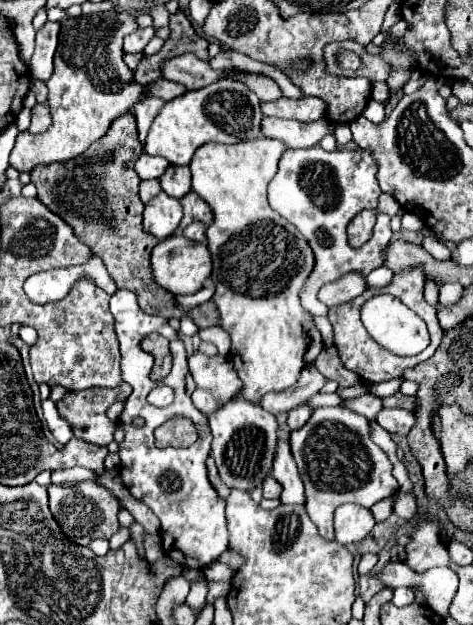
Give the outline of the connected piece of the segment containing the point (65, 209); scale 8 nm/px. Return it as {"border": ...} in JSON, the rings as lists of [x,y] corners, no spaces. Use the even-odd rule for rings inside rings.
{"border":[[[128,111],[112,121],[108,133],[94,141],[94,145],[76,161],[54,163],[36,167],[30,173],[32,183],[38,189],[38,199],[56,215],[60,215],[76,233],[76,237],[90,245],[96,257],[100,257],[116,281],[118,289],[128,289],[138,295],[138,303],[146,313],[160,315],[164,319],[182,317],[182,311],[174,303],[174,295],[154,283],[150,273],[150,251],[158,239],[142,229],[144,203],[138,197],[140,177],[132,171],[132,165],[142,155],[142,143],[138,141],[136,119]]]}

